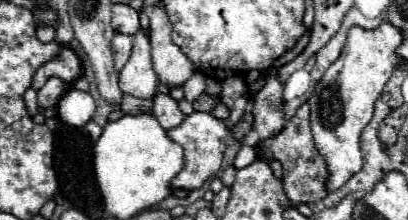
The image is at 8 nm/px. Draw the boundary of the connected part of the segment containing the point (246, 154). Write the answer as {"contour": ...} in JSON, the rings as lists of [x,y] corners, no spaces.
{"contour":[[[243,144],[241,150],[239,150],[239,154],[235,156],[235,162],[233,164],[235,164],[235,168],[243,168],[243,166],[255,162],[255,160],[257,160],[257,150],[253,146]]]}

